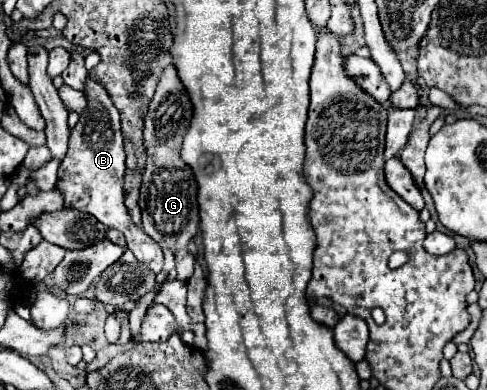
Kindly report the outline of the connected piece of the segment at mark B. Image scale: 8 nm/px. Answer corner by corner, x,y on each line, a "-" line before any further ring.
88,79
88,89
84,93
88,97
88,107
82,111
80,121
72,129
68,153
58,169
56,189
62,193
66,209
86,211
108,229
118,229
120,233
124,233
128,249
136,255
136,259
146,263
154,273
160,273
164,261
160,245
152,241
152,237
148,237
148,233
144,233
144,229
130,219
130,213
124,205
126,155
122,145
118,109
112,105
106,89
100,83
92,83
92,79

